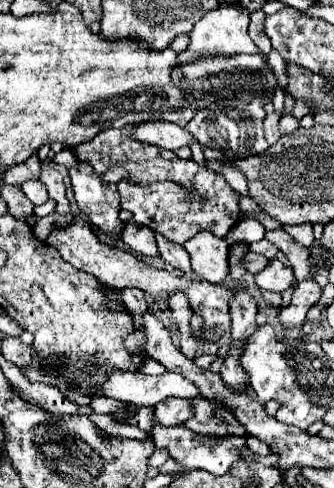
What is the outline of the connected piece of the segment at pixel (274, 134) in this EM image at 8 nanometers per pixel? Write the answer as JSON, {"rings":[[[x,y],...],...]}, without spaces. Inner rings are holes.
{"rings":[[[270,113],[270,115],[266,115],[266,119],[264,119],[264,135],[266,135],[266,139],[268,139],[270,145],[276,143],[276,139],[280,139],[278,119],[280,119],[280,115],[276,115],[276,113]]]}

